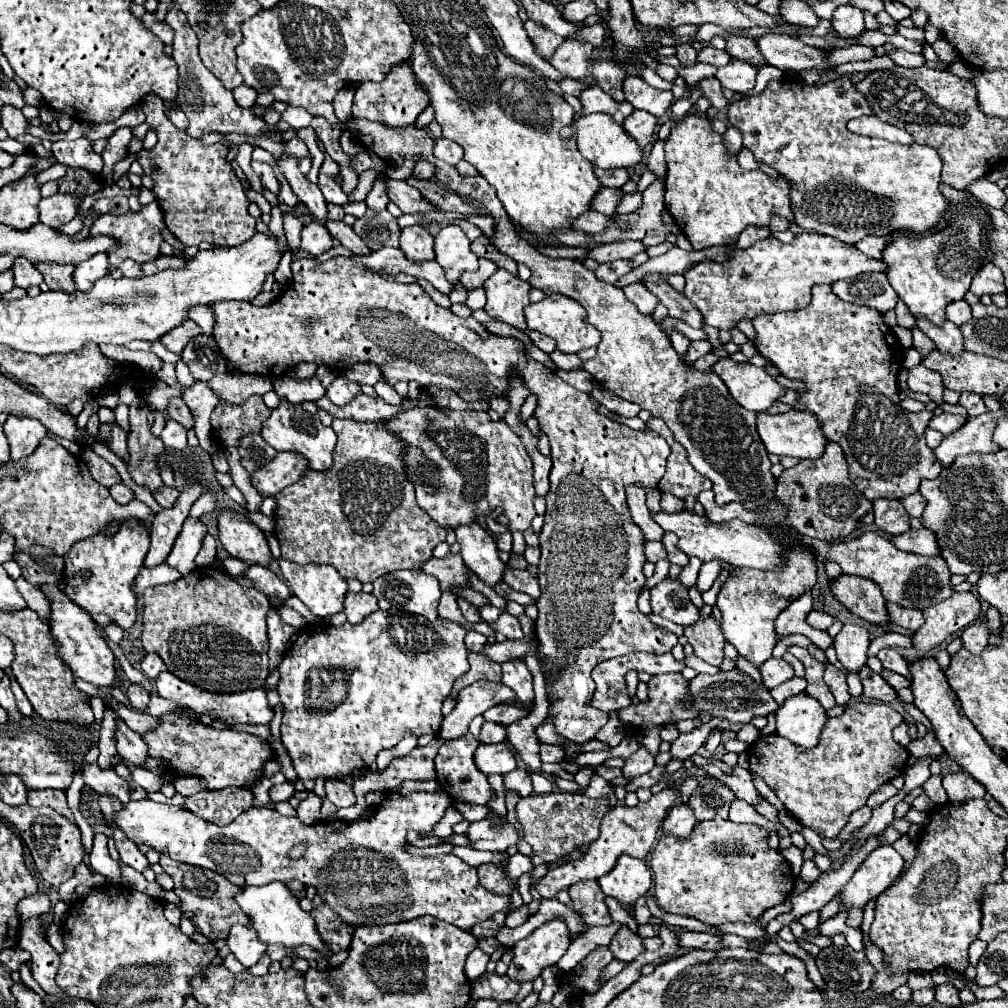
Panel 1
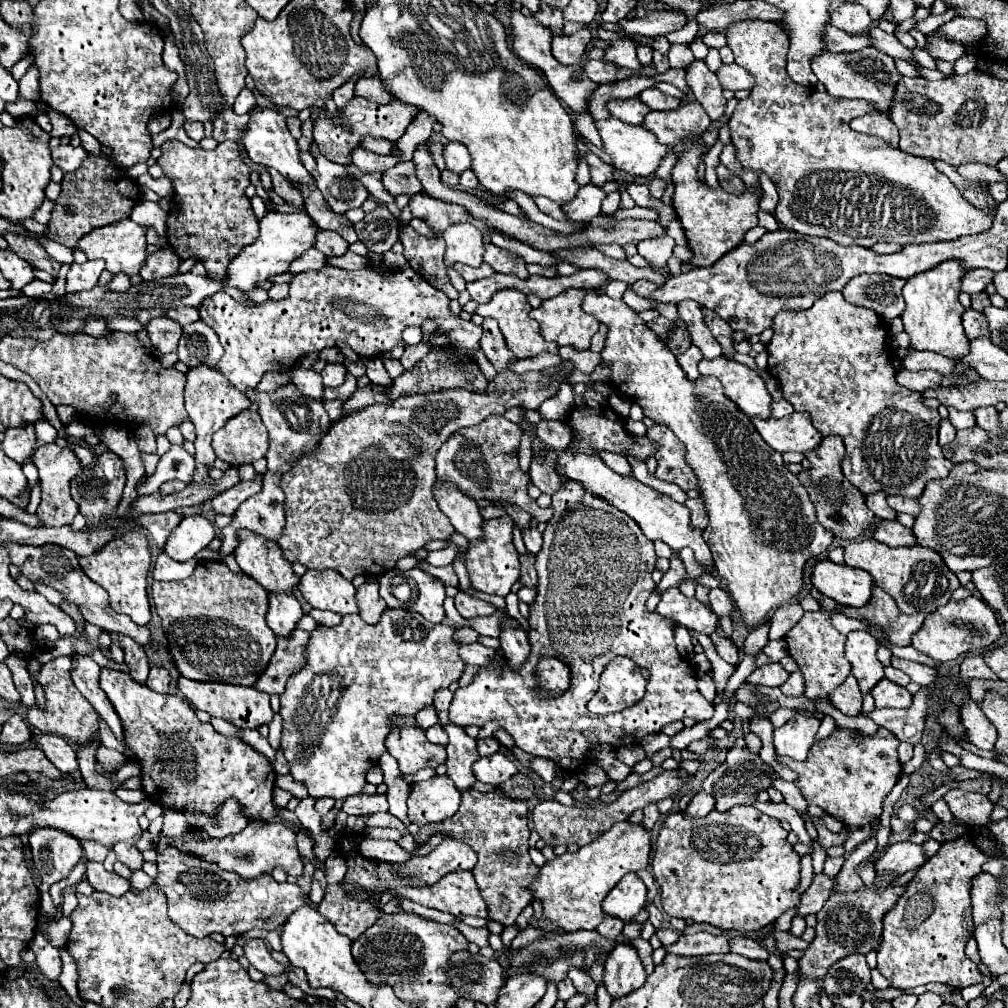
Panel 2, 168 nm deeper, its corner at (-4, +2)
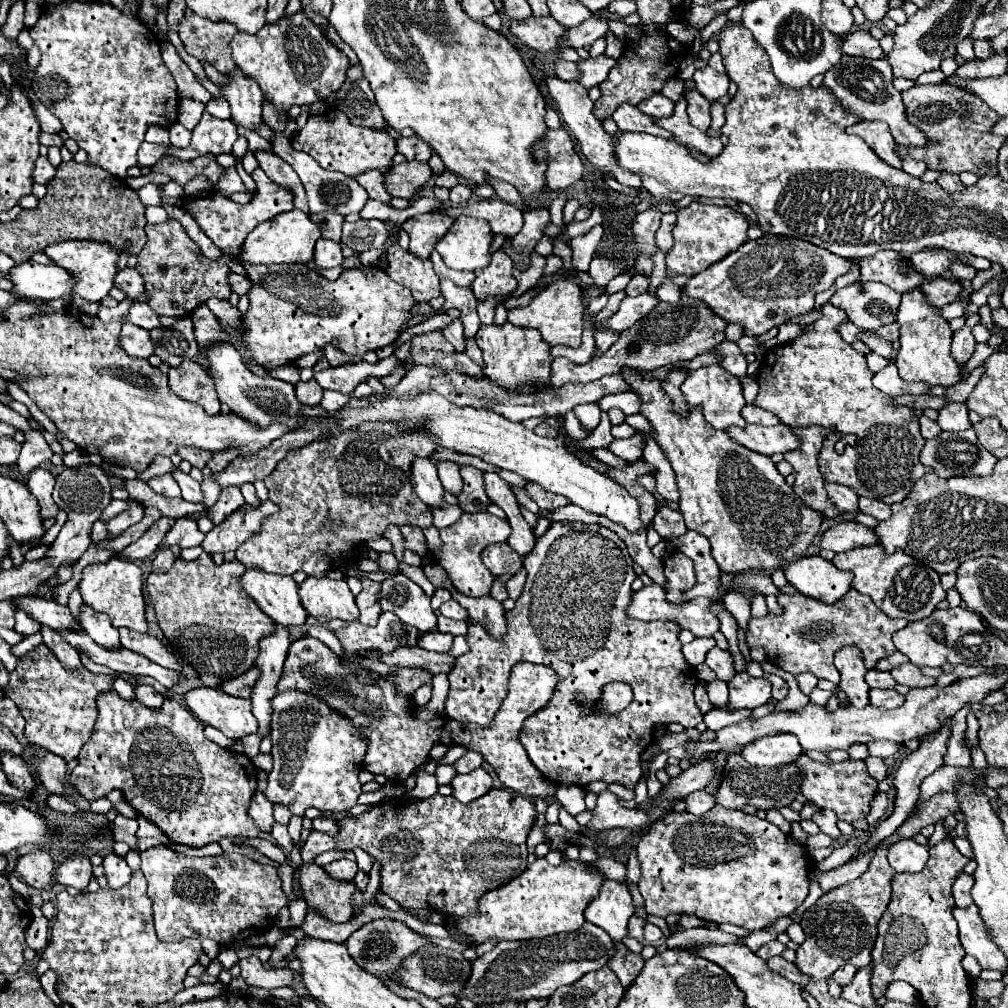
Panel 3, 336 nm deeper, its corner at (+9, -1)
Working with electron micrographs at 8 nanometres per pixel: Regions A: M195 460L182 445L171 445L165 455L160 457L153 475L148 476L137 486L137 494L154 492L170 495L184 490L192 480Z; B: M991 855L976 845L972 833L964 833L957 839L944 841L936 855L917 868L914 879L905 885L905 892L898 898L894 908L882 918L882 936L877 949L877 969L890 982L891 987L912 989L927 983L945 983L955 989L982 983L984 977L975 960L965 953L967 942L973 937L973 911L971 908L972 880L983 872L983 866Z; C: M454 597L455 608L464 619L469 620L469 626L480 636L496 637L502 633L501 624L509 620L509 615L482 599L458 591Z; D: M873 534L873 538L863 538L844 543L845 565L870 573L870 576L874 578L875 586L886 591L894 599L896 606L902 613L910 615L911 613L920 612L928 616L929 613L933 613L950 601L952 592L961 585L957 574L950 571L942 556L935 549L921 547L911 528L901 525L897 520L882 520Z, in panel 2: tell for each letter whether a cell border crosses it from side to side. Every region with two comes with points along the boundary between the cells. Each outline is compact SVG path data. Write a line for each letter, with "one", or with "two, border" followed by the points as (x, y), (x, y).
A: two, border (187, 484), (179, 479), (170, 479), (166, 480), (158, 488), (159, 491)
B: one
C: two, border (497, 610), (489, 615), (474, 616), (468, 619)
D: two, border (872, 539), (879, 540), (890, 546), (913, 546), (918, 544)

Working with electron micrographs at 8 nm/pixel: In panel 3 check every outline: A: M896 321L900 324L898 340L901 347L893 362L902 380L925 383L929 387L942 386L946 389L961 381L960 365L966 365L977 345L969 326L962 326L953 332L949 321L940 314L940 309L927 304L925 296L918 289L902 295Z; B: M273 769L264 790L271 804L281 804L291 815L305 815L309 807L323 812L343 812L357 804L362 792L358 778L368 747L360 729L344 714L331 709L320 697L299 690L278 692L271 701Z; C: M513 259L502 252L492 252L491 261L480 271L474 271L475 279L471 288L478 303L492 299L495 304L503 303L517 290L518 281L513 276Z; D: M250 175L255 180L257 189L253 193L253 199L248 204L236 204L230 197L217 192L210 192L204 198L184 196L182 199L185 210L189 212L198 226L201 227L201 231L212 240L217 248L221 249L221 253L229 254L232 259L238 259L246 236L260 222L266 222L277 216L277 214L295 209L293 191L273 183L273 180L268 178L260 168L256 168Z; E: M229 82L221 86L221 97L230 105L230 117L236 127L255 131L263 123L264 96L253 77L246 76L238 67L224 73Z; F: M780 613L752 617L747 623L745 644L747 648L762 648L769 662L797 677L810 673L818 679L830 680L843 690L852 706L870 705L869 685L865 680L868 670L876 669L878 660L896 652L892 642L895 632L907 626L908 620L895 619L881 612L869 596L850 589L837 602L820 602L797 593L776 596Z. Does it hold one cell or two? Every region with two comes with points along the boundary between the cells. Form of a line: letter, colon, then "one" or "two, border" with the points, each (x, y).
A: two, border (954, 332), (951, 335), (949, 352), (959, 365)
B: one
C: one
D: one
E: one
F: two, border (867, 670), (854, 646), (842, 647), (833, 656), (833, 665), (840, 675), (838, 686)

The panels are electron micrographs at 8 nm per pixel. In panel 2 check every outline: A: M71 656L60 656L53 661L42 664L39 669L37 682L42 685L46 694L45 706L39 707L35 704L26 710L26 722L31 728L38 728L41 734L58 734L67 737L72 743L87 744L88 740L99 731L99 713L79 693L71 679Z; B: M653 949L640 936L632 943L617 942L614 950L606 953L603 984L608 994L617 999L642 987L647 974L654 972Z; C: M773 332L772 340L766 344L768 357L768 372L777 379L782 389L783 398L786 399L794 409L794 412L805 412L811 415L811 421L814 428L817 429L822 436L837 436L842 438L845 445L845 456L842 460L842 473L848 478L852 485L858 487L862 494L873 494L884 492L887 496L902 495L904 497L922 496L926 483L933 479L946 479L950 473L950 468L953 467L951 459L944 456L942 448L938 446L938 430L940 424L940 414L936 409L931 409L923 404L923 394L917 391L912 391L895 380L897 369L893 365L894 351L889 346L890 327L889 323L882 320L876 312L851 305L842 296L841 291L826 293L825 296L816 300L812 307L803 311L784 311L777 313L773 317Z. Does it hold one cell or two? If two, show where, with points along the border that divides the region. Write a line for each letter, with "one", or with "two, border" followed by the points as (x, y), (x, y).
A: one
B: two, border (632, 943), (643, 967), (648, 972)
C: one

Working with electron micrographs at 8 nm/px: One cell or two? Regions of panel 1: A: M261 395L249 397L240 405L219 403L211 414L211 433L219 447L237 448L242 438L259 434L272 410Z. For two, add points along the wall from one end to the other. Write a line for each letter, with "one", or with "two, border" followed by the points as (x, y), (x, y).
A: one

